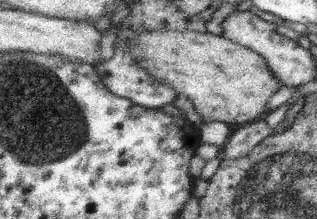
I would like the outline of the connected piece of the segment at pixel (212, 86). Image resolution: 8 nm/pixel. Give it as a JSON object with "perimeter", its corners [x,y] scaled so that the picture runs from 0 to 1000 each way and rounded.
{"perimeter":[[[599,128],[587,142],[445,142],[442,160],[410,192],[404,228],[429,256],[429,274],[442,274],[445,311],[464,311],[476,347],[552,402],[558,429],[580,429],[606,461],[634,539],[666,539],[669,553],[763,575],[820,548],[842,521],[849,447],[886,402],[883,365],[874,365],[849,311],[845,279],[817,237],[653,142],[606,142]]]}

